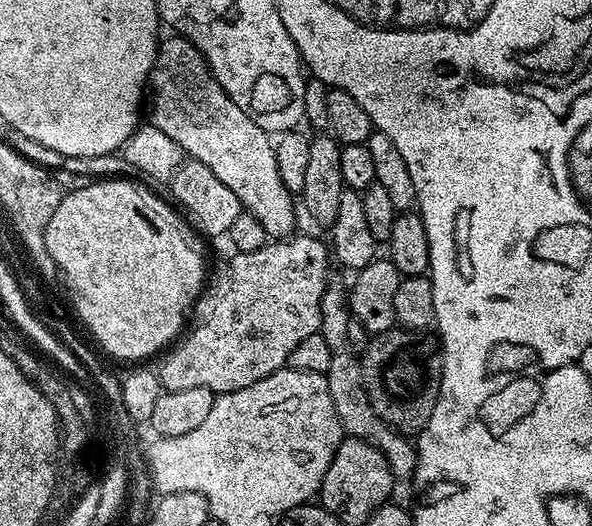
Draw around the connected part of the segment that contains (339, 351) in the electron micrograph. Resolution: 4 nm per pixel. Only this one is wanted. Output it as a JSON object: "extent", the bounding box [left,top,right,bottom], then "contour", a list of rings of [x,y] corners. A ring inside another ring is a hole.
{"extent":[319,282,417,479],"contour":[[[337,282],[330,283],[323,294],[321,303],[321,330],[319,335],[327,342],[331,350],[331,361],[325,373],[332,406],[339,418],[342,431],[352,439],[365,440],[374,446],[387,458],[388,464],[396,479],[412,477],[416,468],[417,452],[414,443],[396,429],[382,422],[375,414],[370,399],[367,398],[365,384],[362,382],[362,368],[358,353],[350,346],[348,337],[351,313],[348,309],[347,292]],[[409,440],[409,441],[408,441]]]}

